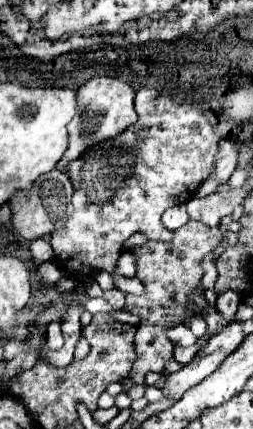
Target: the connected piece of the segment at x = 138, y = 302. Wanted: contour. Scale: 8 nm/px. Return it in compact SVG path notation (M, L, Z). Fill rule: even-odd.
M189 219L181 229L174 231L172 241L147 240L143 245L129 249L137 255L135 277L141 279L141 283L147 289L145 295L141 297L127 297L127 305L125 305L127 311L141 315L141 323L135 333L137 361L133 363L133 375L129 375L133 383L143 385L145 375L149 371L163 371L163 365L173 357L173 343L165 337L165 331L169 327L181 325L183 317L205 315L205 307L207 307L205 299L201 295L197 297L191 295L193 295L193 287L197 287L203 277L201 261L220 244L221 237L223 233L219 227L205 227L203 223ZM173 319L177 323L173 323Z

